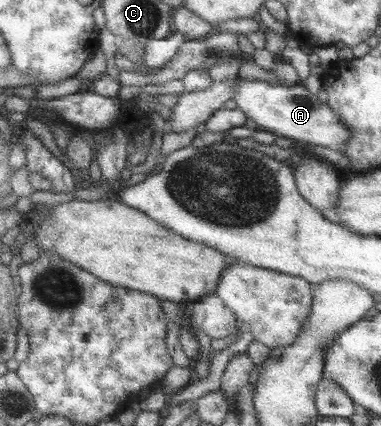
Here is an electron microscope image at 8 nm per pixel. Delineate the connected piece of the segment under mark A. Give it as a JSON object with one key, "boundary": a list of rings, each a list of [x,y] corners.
{"boundary":[[[239,80],[232,93],[232,99],[235,101],[236,107],[256,123],[258,129],[273,132],[275,135],[290,137],[293,141],[303,143],[303,145],[313,143],[329,149],[342,150],[346,141],[350,138],[350,129],[339,119],[339,116],[332,111],[328,104],[320,102],[317,94],[309,92],[304,86],[297,84],[286,86],[283,83],[269,83],[258,80]]]}

